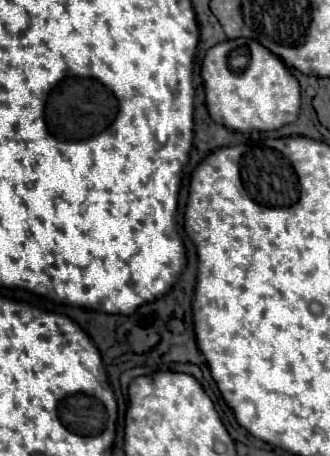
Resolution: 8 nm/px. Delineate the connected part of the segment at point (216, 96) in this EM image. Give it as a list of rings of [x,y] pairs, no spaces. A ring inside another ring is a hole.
[[[228,39],[208,49],[202,61],[206,105],[210,117],[234,131],[272,131],[296,121],[300,113],[300,85],[280,57],[254,39]]]

